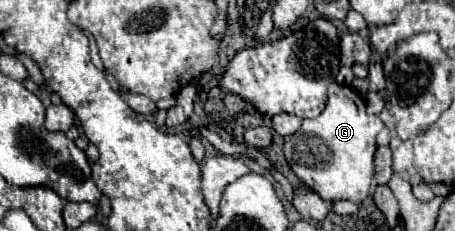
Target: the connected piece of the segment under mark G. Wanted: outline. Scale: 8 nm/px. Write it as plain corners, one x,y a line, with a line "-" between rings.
346,85
328,87
326,109
316,119
304,119
294,135
286,137
284,155
292,171
322,199
348,199
362,203
370,195
374,179
376,135
384,123
366,113
364,99

